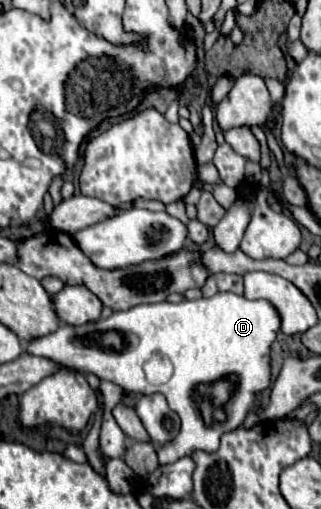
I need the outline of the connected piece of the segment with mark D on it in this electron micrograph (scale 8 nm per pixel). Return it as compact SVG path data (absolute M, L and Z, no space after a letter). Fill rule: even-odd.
M218 293L214 297L208 297L208 299L200 297L196 301L180 301L180 303L162 301L162 303L150 303L150 305L136 305L134 309L128 309L128 311L114 311L108 319L98 319L78 327L60 323L56 331L28 341L24 345L24 353L46 357L54 363L78 369L82 373L94 373L98 379L110 381L132 393L142 393L142 395L162 393L168 399L170 409L176 411L182 419L180 435L170 445L164 445L158 451L158 463L166 465L166 463L174 463L178 457L190 455L194 449L202 449L208 453L216 451L220 445L220 435L244 423L248 411L254 407L254 393L264 391L270 385L270 345L276 339L278 331L280 331L280 317L278 317L278 311L268 301L262 301L262 299L250 301L236 293ZM102 345L124 345L124 347L122 351L114 351L114 349L102 349ZM154 353L168 355L168 359L174 365L174 375L164 385L150 385L142 371L142 363ZM232 375L236 377L236 383L232 387L230 399L226 401L226 421L206 423L204 417L198 415L198 411L194 409L194 397L192 397L194 385L216 383L220 379L230 379Z

